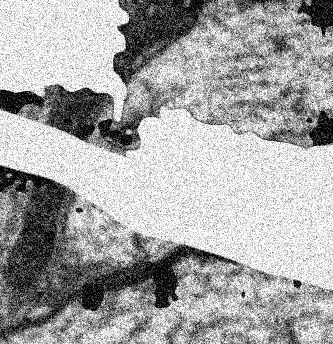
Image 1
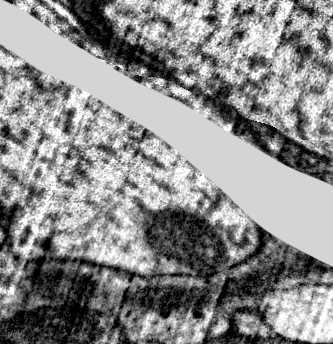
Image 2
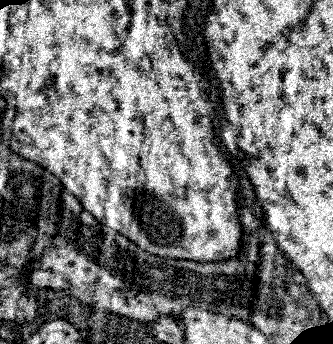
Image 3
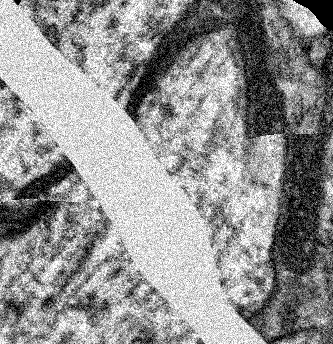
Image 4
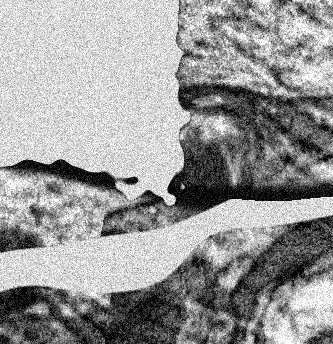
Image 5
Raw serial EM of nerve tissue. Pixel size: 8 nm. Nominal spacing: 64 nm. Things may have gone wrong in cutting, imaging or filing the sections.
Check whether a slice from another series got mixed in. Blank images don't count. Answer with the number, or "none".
none

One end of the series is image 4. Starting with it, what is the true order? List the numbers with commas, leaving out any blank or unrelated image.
4, 1, 3, 2, 5

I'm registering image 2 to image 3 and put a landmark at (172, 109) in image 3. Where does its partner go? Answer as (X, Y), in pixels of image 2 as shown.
(149, 141)

